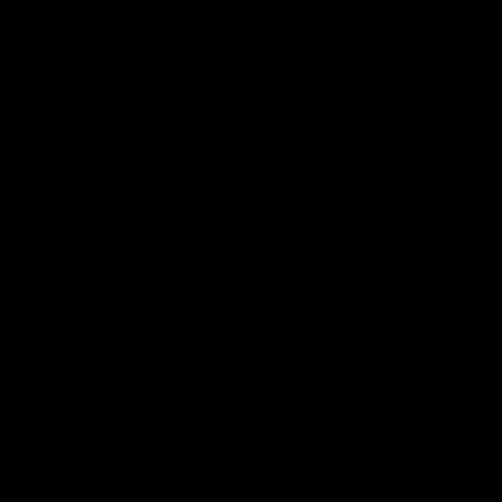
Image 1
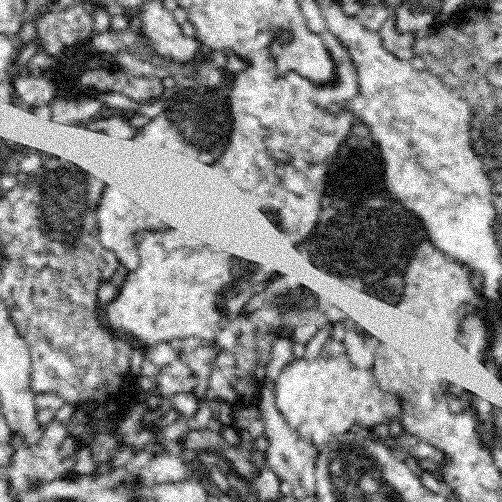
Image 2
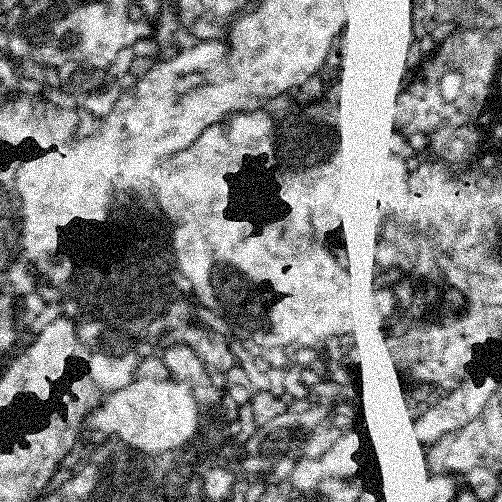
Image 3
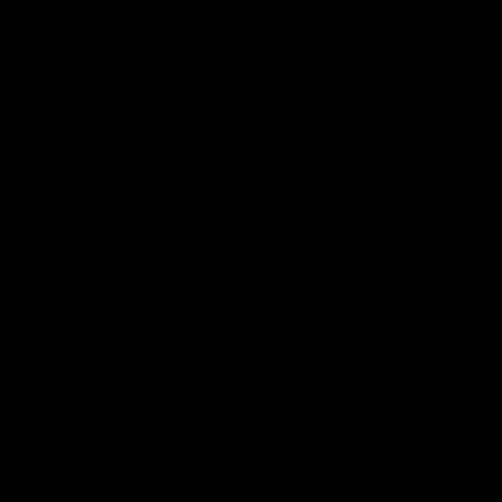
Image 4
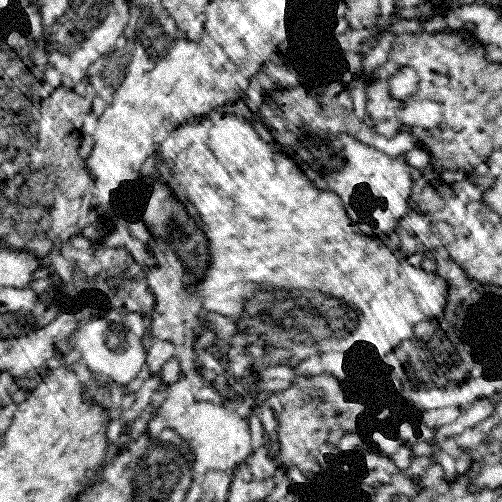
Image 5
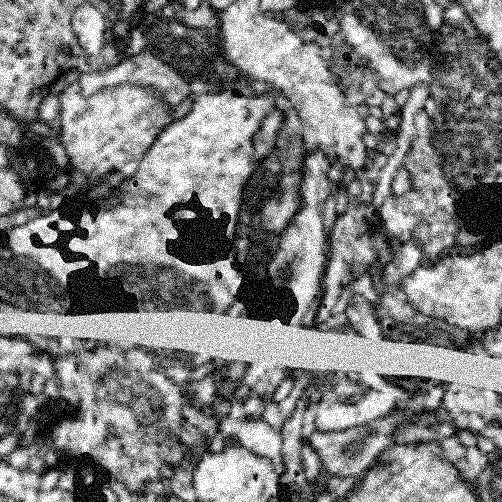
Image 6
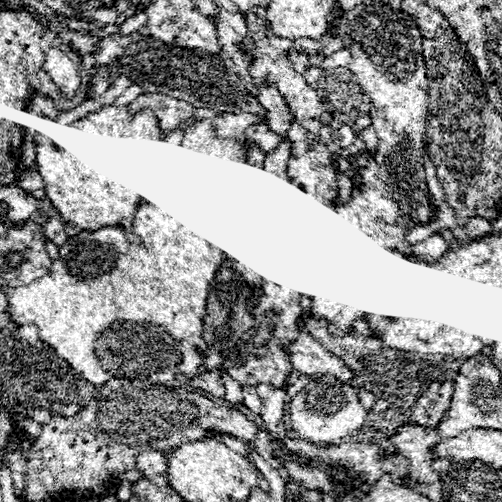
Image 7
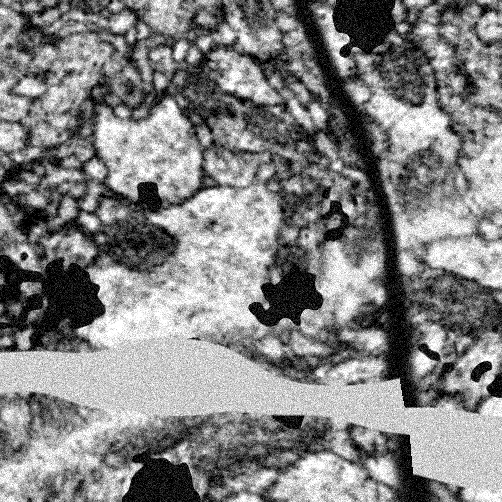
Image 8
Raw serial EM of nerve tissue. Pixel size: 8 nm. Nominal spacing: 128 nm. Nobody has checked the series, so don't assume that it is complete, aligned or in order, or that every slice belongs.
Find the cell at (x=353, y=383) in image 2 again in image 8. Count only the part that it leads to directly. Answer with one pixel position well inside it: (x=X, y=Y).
(x=326, y=492)

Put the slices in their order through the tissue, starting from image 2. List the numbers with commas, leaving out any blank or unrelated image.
2, 3, 5, 6, 7, 8

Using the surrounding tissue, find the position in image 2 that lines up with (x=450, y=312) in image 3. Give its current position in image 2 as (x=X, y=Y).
(x=60, y=312)

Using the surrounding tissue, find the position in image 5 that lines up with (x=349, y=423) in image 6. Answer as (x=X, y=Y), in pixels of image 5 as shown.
(x=108, y=367)

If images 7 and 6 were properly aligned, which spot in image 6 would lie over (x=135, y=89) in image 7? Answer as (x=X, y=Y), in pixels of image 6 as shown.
(x=147, y=61)

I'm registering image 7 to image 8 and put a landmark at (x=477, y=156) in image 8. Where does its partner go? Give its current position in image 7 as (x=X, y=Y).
(x=448, y=148)

